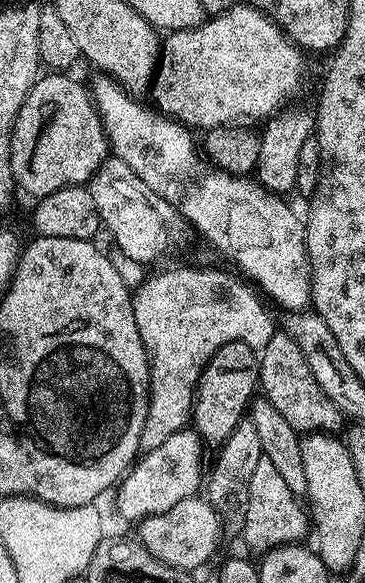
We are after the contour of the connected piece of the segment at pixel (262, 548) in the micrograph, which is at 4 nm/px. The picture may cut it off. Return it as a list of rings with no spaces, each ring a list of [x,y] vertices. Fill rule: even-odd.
[[[261,459],[259,466],[251,474],[251,486],[247,500],[247,518],[243,529],[245,544],[253,552],[266,554],[283,544],[296,544],[304,541],[311,532],[311,517],[306,505],[299,501],[298,493],[292,492],[283,480],[279,470],[271,462]]]

